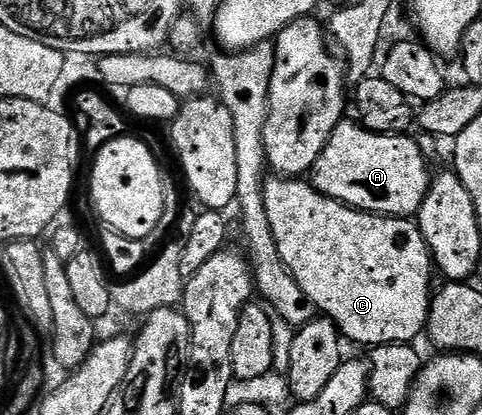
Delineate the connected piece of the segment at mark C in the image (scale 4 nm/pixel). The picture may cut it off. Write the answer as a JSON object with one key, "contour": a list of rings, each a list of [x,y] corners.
{"contour":[[[271,177],[263,184],[265,193],[265,210],[269,212],[269,226],[273,228],[273,238],[277,241],[277,249],[281,253],[281,261],[293,273],[297,285],[301,285],[301,293],[309,301],[313,301],[316,312],[322,313],[330,319],[339,329],[339,334],[344,340],[352,339],[355,343],[364,343],[367,349],[379,347],[383,343],[411,343],[415,338],[424,334],[427,325],[427,314],[431,308],[431,271],[433,275],[433,260],[431,250],[428,249],[423,234],[418,226],[410,218],[392,217],[389,215],[372,215],[369,211],[358,211],[356,207],[347,207],[344,203],[330,199],[329,196],[321,194],[310,182],[299,177]]]}

